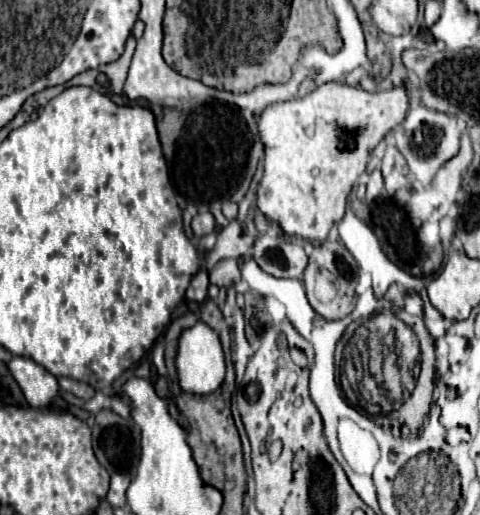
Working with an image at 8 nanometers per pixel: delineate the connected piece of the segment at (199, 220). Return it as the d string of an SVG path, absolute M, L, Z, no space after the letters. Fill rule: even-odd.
M211 212L197 214L193 218L193 222L191 222L191 230L193 230L193 236L195 238L201 238L201 236L213 232L215 230L215 218L213 218L213 214Z

